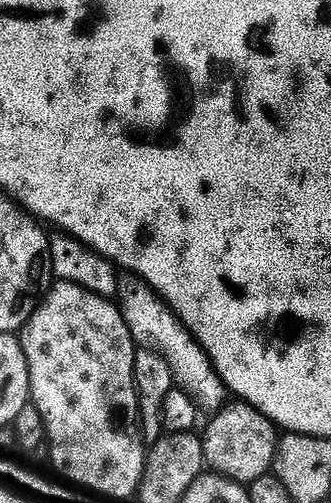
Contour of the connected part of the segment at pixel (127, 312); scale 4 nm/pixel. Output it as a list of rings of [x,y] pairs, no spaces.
[[[125,276],[117,283],[119,309],[134,342],[156,350],[165,358],[173,381],[195,401],[202,411],[216,412],[226,405],[227,391],[207,352],[193,338],[193,333],[177,318],[177,313],[157,295],[142,278]]]

